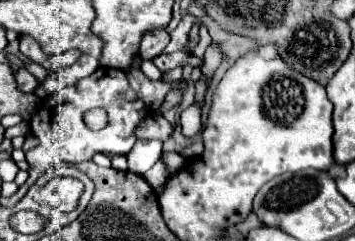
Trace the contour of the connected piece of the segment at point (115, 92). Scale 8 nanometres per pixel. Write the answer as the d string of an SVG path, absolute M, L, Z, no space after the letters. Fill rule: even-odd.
M108 67L96 69L90 77L80 79L76 85L66 87L60 93L54 93L43 103L30 119L31 134L47 147L52 142L52 149L66 163L90 161L96 153L104 153L104 155L122 155L124 153L126 155L136 143L134 127L138 125L138 121L142 121L148 115L146 105L138 99L138 95L128 85L126 73L122 69L108 69ZM96 107L104 109L108 115L108 125L106 125L106 129L100 129L100 131L88 129L86 123L82 121L84 113L90 109L96 109ZM56 130L60 139L56 139L56 143L54 143L53 136L57 135Z

